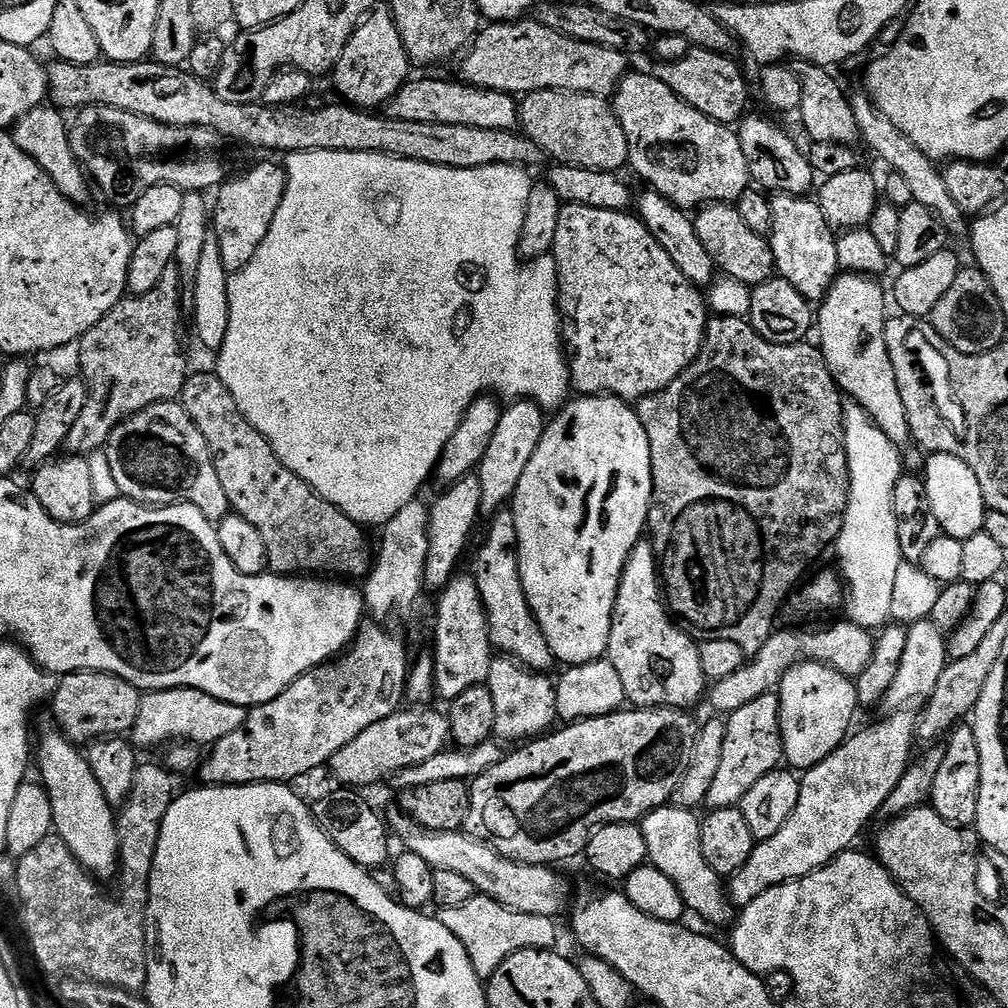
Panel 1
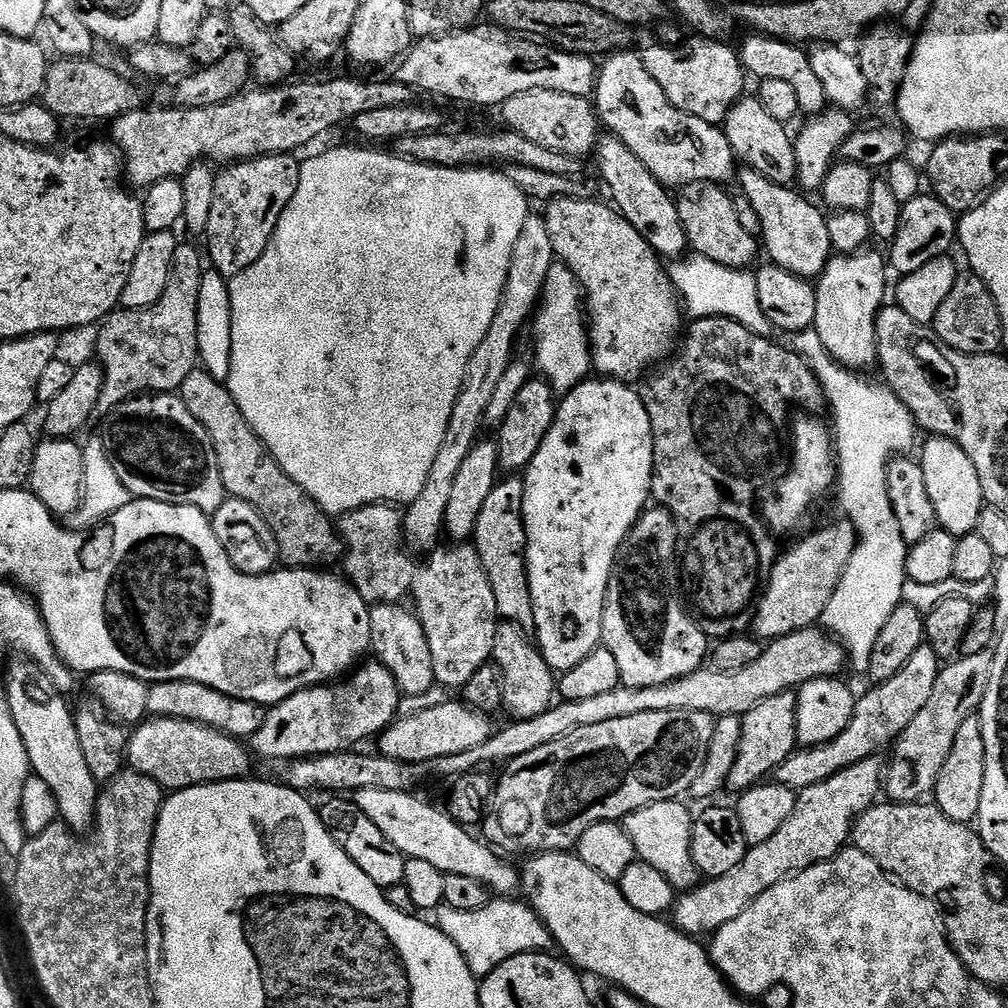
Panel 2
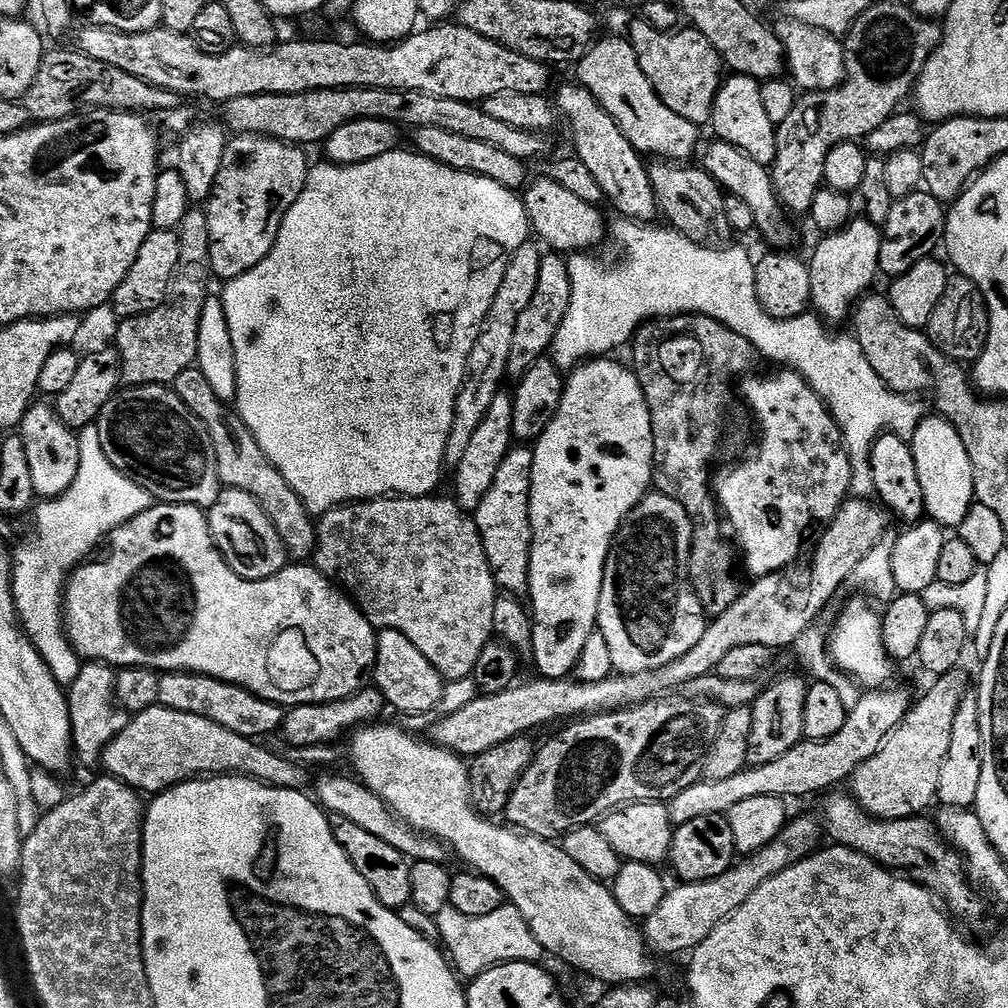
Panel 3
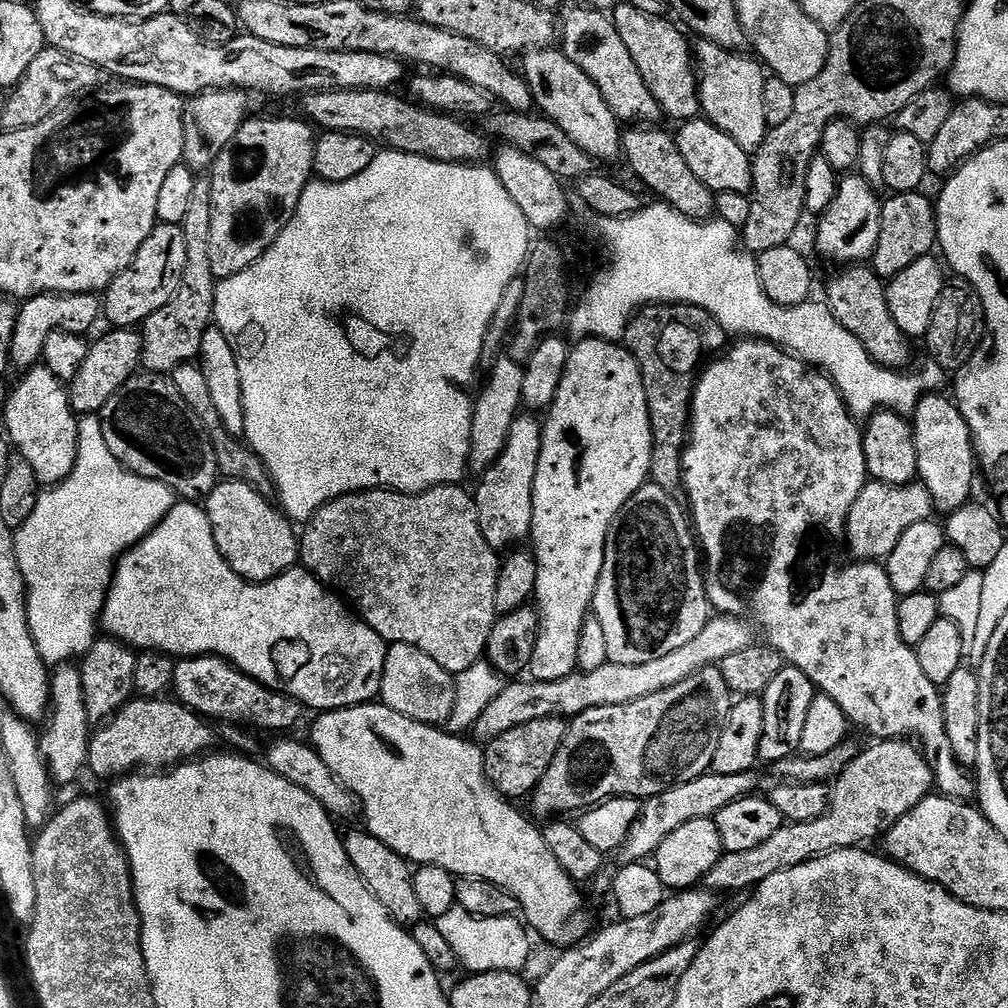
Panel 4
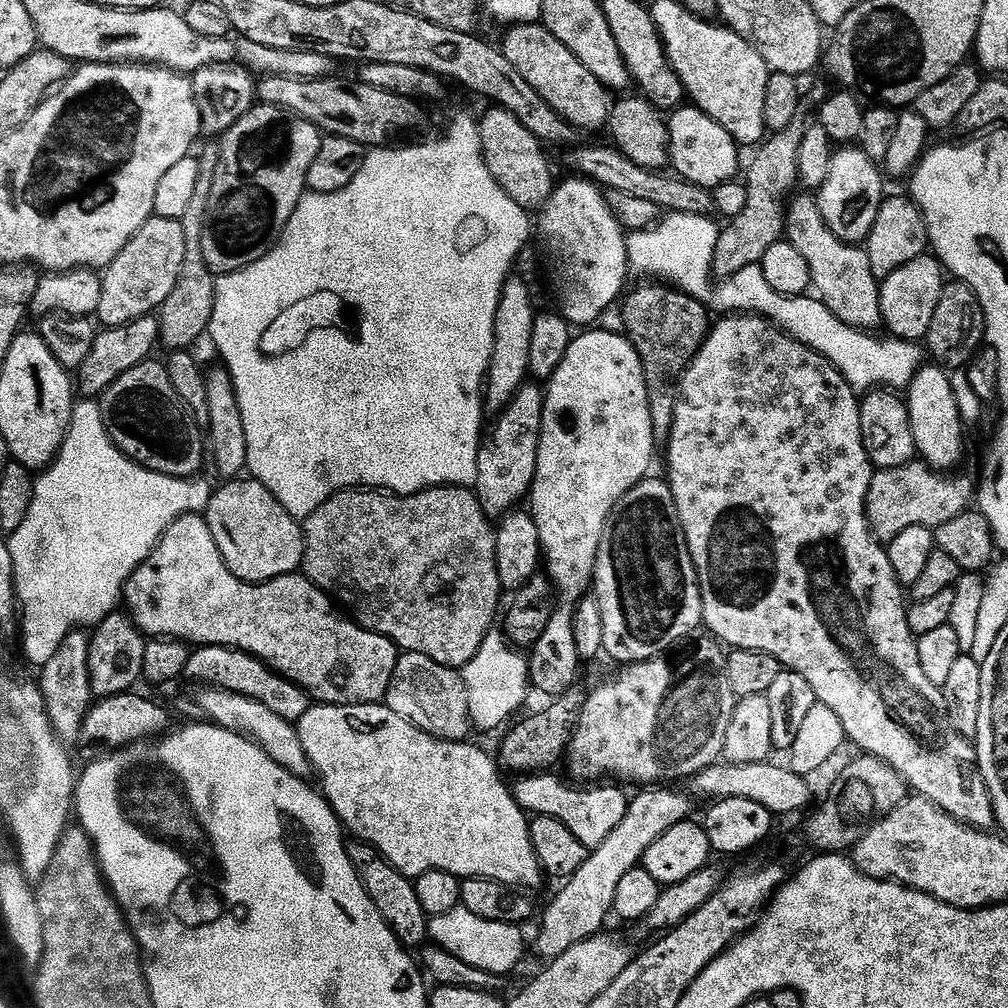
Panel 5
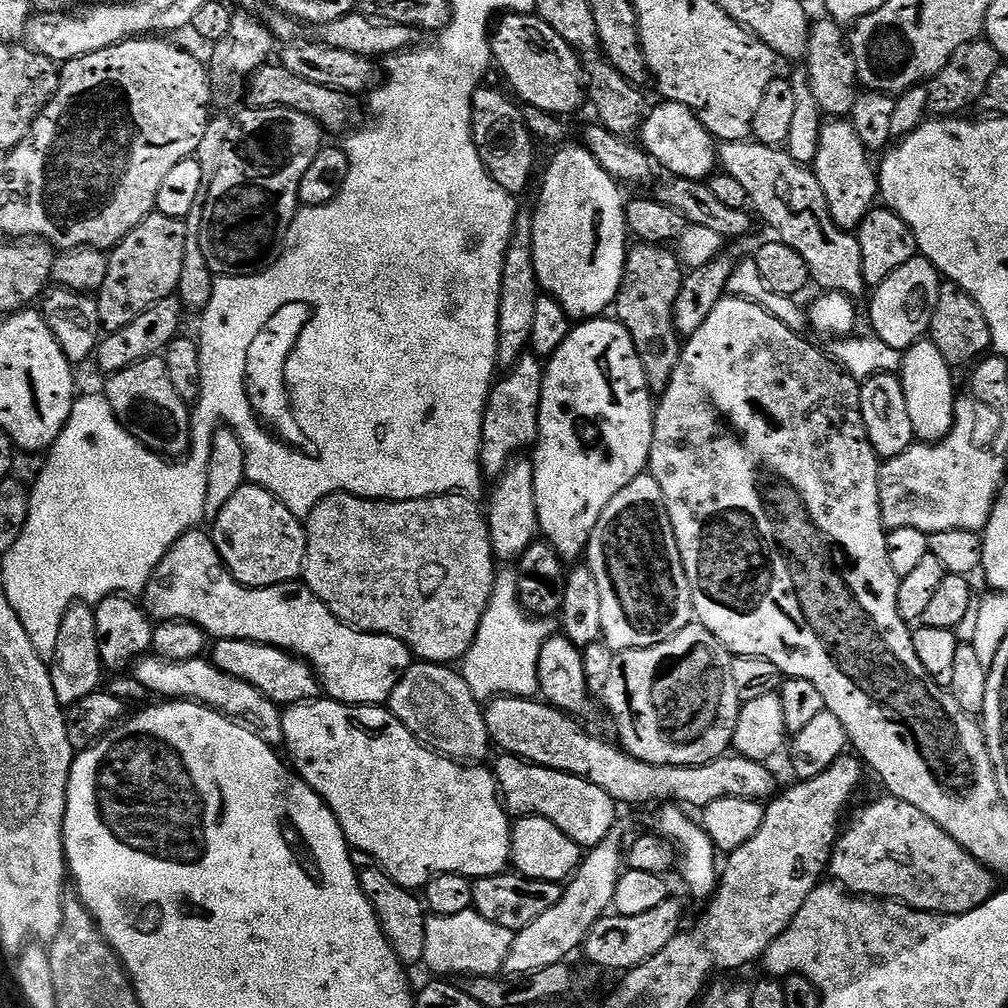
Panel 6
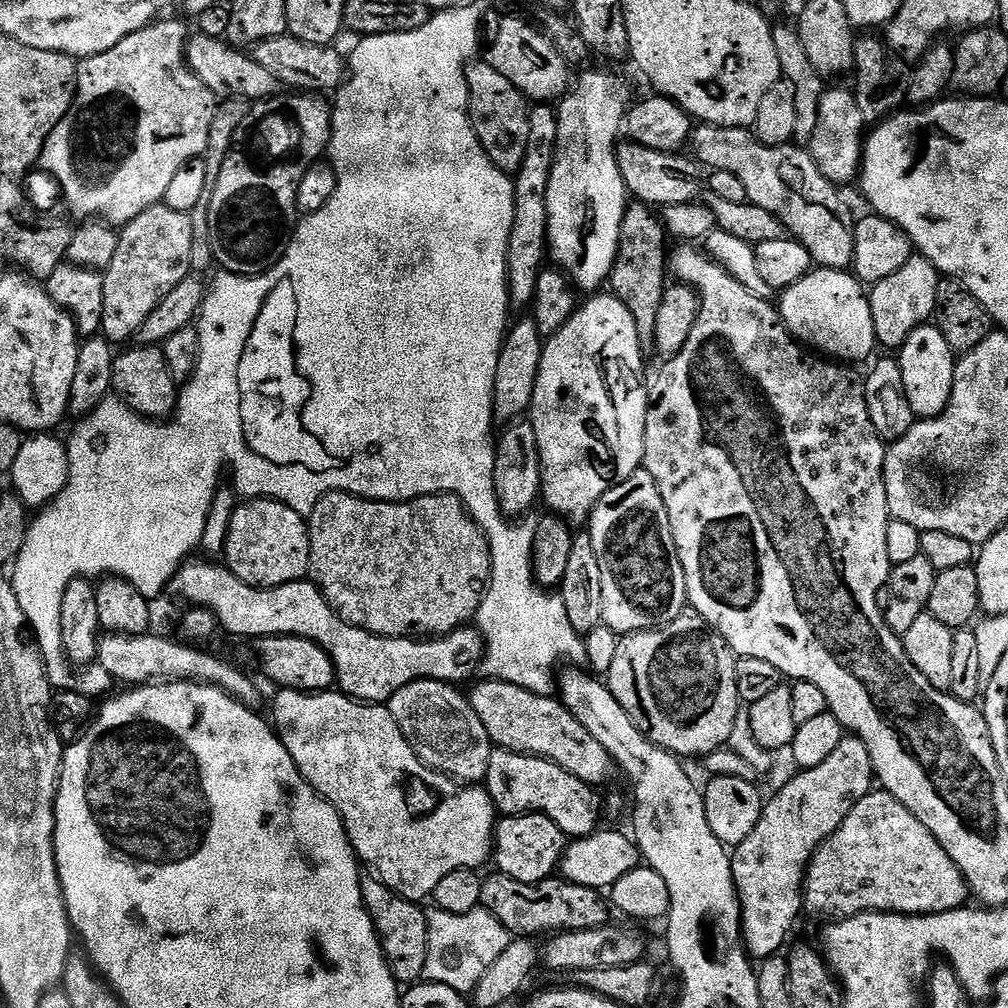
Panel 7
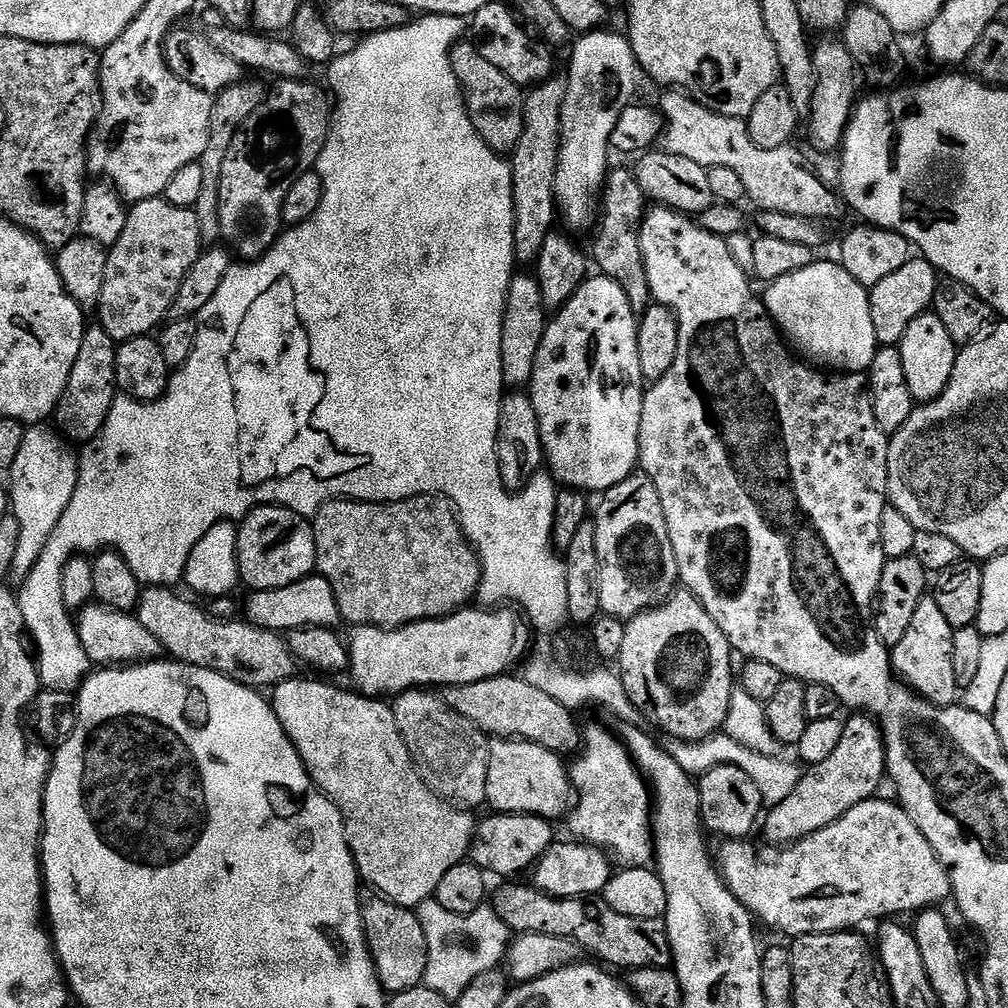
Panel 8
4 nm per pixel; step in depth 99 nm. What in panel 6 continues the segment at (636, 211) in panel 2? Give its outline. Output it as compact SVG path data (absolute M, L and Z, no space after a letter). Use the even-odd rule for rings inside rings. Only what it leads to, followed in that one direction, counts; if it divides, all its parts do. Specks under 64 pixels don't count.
M505 15L495 25L490 39L495 67L500 67L501 74L508 76L512 83L511 91L528 108L537 108L543 112L551 112L554 116L568 118L571 112L578 111L586 104L586 77L581 57L576 49L564 41L562 34L557 34L541 16Z

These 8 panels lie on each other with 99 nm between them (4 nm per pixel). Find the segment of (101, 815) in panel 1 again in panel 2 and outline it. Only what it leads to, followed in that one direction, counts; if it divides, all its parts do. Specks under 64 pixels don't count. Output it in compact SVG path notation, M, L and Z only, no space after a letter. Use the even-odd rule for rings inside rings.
M27 658L17 659L17 664L8 668L8 712L11 727L22 734L22 742L26 746L28 767L54 794L60 811L59 819L67 824L73 832L84 834L95 825L96 802L98 799L98 781L86 767L86 758L82 754L82 746L78 746L78 730L73 709L68 709L65 693L56 688L45 669L39 668L34 661Z

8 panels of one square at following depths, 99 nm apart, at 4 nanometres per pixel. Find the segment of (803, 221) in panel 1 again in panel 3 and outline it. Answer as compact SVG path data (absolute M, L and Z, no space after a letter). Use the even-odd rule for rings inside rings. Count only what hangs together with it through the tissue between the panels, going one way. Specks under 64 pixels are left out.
M715 143L708 149L703 149L703 168L717 180L727 195L737 196L742 198L742 202L747 202L750 210L754 210L754 222L758 232L761 232L772 246L788 246L792 240L792 224L787 220L789 217L784 205L776 197L771 171L761 161L750 158L750 154L738 150L735 144Z

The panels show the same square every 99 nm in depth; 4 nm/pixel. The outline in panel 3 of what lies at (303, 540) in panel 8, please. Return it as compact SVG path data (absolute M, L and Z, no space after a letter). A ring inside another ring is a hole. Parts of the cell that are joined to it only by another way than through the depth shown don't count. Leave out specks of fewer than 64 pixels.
M224 488L211 508L207 509L206 519L208 534L216 544L216 551L222 554L226 567L234 570L234 574L245 578L263 578L288 567L288 549L262 506L258 506L250 494L237 488Z

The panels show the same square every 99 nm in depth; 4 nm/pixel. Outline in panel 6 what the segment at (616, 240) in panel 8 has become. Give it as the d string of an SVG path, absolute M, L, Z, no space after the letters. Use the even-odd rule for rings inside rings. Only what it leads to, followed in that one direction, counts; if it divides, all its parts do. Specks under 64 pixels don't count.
M633 243L628 250L622 286L616 295L615 319L626 326L630 338L636 344L644 372L648 375L648 386L653 390L668 385L672 371L680 361L682 337L676 330L674 309L680 285L684 283L686 275L681 264L679 255L671 247Z

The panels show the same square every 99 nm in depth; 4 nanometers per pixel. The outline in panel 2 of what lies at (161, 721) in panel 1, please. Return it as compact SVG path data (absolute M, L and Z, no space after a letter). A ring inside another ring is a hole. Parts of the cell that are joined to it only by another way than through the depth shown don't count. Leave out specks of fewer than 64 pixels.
M189 680L151 685L148 689L148 710L153 717L169 716L179 720L193 720L237 738L250 738L258 734L258 730L262 730L262 722L266 715L263 704L255 704L249 700L233 700L210 686L202 686Z

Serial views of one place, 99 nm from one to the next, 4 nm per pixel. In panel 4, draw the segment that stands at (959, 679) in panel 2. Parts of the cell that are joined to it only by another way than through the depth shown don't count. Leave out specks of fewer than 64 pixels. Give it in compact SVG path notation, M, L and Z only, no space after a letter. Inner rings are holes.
M897 738L895 740L880 740L872 742L868 749L857 751L856 756L847 768L836 777L830 788L830 803L817 820L805 824L789 823L781 826L762 846L754 846L754 850L741 852L725 852L720 861L705 874L702 884L709 892L744 892L755 889L770 874L778 874L778 870L790 870L790 866L802 866L802 862L810 862L815 856L825 856L834 850L843 848L858 848L868 846L871 840L879 841L885 832L897 824L922 798L926 798L934 788L934 773L929 757L911 739Z

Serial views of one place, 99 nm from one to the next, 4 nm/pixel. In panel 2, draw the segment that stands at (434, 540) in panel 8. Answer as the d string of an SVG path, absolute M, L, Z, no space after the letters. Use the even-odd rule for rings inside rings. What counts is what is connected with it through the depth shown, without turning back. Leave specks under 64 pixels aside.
M371 504L344 513L339 517L338 531L340 539L344 542L342 565L344 564L343 575L348 583L355 586L358 594L362 594L369 606L379 603L394 604L403 592L412 592L411 603L430 644L430 658L434 658L436 683L449 690L463 690L466 682L470 682L471 676L491 661L498 623L494 590L490 590L490 578L486 578L486 570L482 566L482 558L476 547L468 542L456 542L448 546L452 548L437 547L431 555L421 559L424 560L421 564L411 560L416 558L406 551L401 509L390 504Z

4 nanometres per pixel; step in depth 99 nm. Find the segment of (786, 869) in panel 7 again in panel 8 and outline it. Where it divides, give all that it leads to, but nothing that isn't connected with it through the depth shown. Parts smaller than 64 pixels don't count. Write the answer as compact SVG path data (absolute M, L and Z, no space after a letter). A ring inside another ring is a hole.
M856 714L853 717L852 721L849 719L845 723L842 730L842 739L838 742L838 750L834 750L834 754L830 754L830 758L826 758L826 762L811 765L801 775L798 786L794 788L794 794L790 794L790 798L771 805L767 809L762 820L762 832L764 828L765 838L772 843L769 845L787 846L796 844L802 838L838 822L854 806L858 806L863 800L873 799L879 793L876 791L879 790L880 783L886 780L888 766L884 753L884 735L880 733L879 723L873 717L867 714Z

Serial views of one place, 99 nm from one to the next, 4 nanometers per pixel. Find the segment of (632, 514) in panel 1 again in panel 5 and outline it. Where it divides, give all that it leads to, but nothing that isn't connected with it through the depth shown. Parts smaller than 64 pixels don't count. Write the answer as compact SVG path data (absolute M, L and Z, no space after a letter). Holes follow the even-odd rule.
M596 330L585 331L588 332L585 336L577 335L573 339L566 350L566 358L562 358L562 366L558 366L551 380L547 381L538 466L530 489L530 511L538 526L542 560L558 597L550 626L546 626L546 634L542 634L542 638L538 638L530 650L531 687L535 691L537 688L545 692L548 698L563 696L577 683L576 671L582 667L582 661L578 646L574 646L574 609L593 587L596 559L605 526L610 523L614 509L621 503L619 500L649 475L652 451L658 447L656 435L652 433L644 363L636 353L636 347L627 335L619 331L592 331Z

